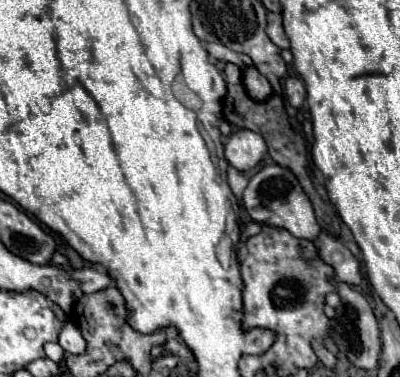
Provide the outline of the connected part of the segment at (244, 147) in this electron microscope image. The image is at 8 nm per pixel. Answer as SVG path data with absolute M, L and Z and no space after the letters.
M237 130L229 136L225 144L225 160L237 170L251 170L255 168L261 158L265 156L267 146L261 134L251 130Z

